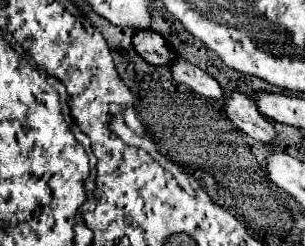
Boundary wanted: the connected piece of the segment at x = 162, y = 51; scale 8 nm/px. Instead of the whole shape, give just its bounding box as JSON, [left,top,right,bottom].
[133,30,177,66]

